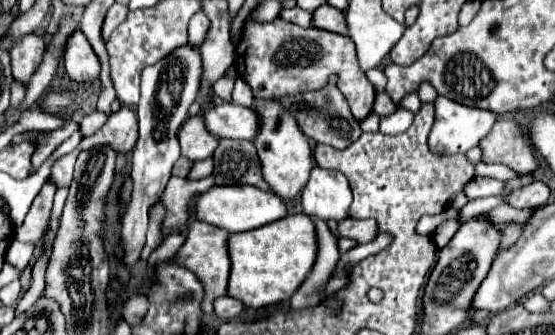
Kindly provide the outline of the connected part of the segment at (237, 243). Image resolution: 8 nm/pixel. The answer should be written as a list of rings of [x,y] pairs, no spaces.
[[[290,214],[262,228],[232,234],[228,248],[232,260],[228,296],[244,302],[248,308],[264,308],[290,300],[312,270],[318,254],[316,226],[306,214]]]

